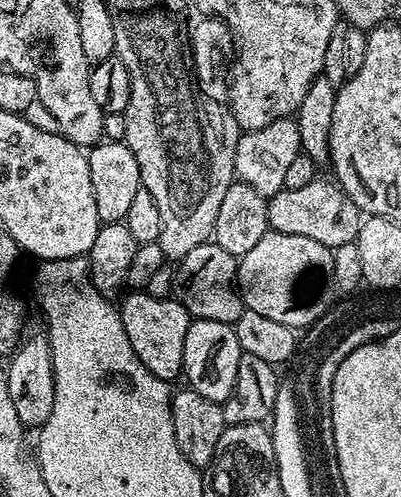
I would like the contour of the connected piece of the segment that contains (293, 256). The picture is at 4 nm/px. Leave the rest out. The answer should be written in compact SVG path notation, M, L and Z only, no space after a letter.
M269 230L251 253L240 256L237 285L248 310L263 313L263 317L294 329L308 329L331 306L332 270L333 252L319 245L319 241Z

